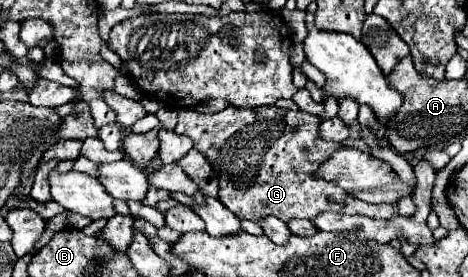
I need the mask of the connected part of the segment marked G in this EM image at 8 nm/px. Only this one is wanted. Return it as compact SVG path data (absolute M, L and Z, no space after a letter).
M227 106L225 110L215 114L181 110L175 132L189 136L193 140L193 148L199 150L209 160L209 164L213 164L213 170L217 172L217 178L219 178L219 200L241 220L261 222L261 218L265 216L277 216L283 222L289 222L295 218L315 220L315 216L329 210L339 214L361 214L361 216L383 218L383 220L389 220L391 216L395 216L395 210L391 204L363 202L359 198L353 198L345 190L341 190L335 180L321 180L313 176L313 170L317 170L337 148L341 148L335 142L325 142L319 138L317 134L319 124L321 124L321 118L313 114L291 112L277 106L259 106L259 108L247 108L247 110Z

